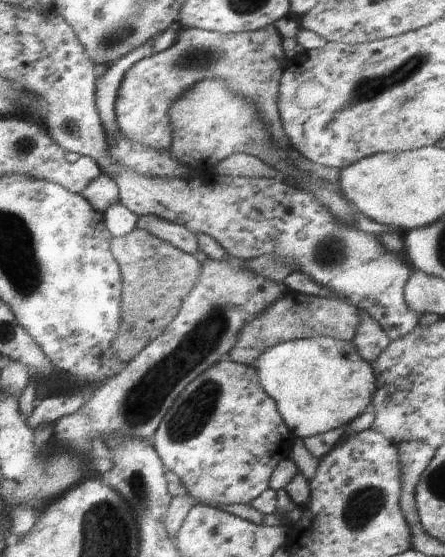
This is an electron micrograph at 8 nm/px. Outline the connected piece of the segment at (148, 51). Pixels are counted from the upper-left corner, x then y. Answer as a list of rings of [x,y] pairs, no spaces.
[[[153,40],[109,66],[96,81],[96,109],[105,134],[116,132],[116,98],[125,73],[137,62],[154,54]]]

